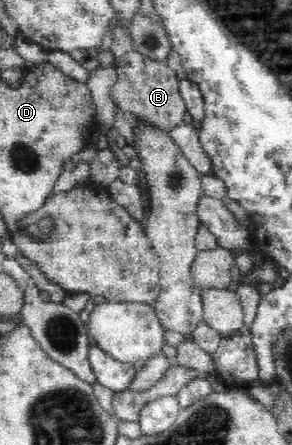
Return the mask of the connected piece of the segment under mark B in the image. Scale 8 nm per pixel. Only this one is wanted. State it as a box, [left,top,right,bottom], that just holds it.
[112,51,188,131]

